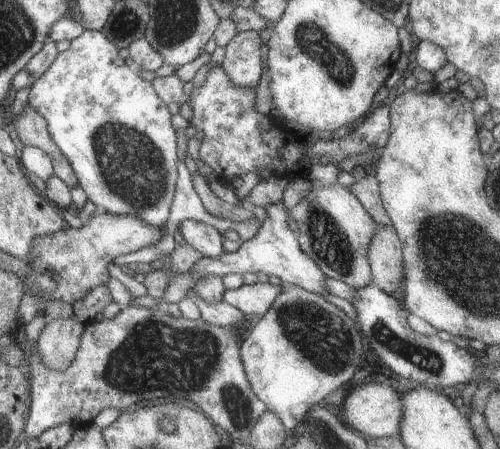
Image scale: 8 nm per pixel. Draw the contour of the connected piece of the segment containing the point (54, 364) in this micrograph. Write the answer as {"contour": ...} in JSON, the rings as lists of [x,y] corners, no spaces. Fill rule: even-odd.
{"contour":[[[75,319],[54,320],[42,329],[34,344],[41,361],[48,369],[64,371],[75,359],[85,325]]]}

